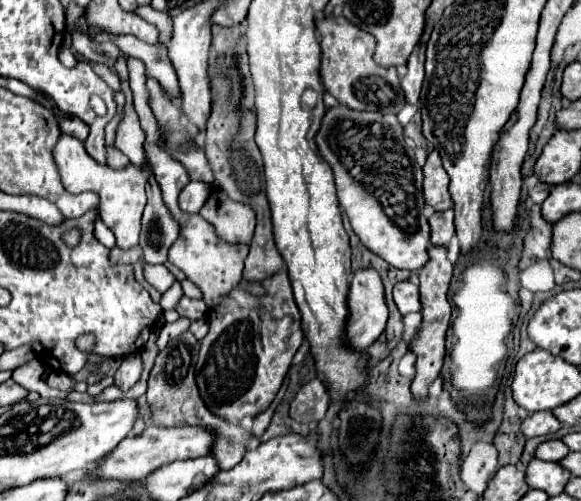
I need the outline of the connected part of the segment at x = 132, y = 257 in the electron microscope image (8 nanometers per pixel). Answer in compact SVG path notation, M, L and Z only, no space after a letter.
M134 246L132 250L120 250L120 248L110 250L112 264L134 264L140 258L142 258L142 248L140 246Z

